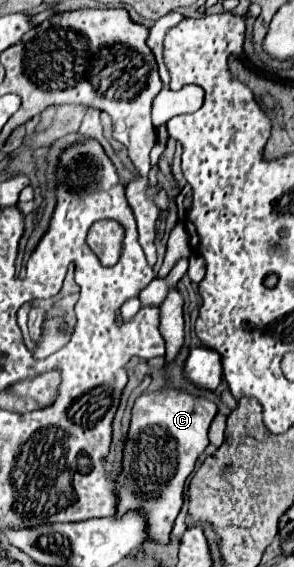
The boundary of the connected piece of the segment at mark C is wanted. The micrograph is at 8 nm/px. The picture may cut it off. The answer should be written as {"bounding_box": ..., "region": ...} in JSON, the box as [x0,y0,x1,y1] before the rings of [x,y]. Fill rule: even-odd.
{"bounding_box":[117,386,215,544],"region":[[[169,386],[159,392],[145,392],[137,398],[123,454],[123,472],[117,480],[117,512],[145,512],[149,518],[149,540],[161,544],[169,542],[169,532],[183,504],[185,480],[209,444],[207,430],[215,414],[215,402]]]}

